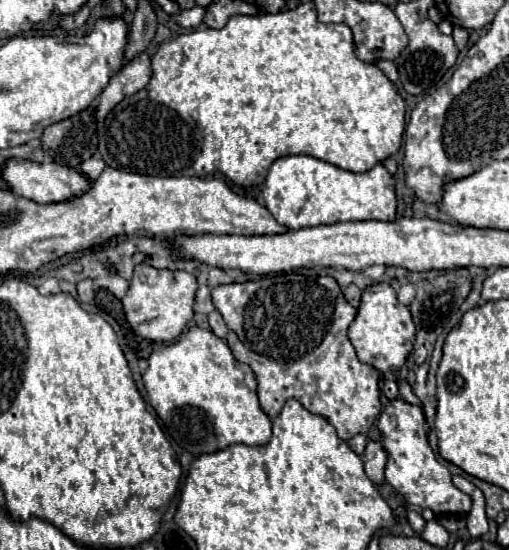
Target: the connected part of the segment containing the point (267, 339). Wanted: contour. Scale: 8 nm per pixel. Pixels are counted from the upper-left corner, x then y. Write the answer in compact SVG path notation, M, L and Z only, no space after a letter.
M296 272L274 274L256 282L218 286L212 290L212 302L228 326L226 342L234 358L248 364L256 374L260 406L272 420L280 414L288 398L296 398L308 412L326 418L342 440L350 440L356 434L368 434L382 408L378 400L380 372L358 360L346 336L348 326L356 316L356 308L344 300L334 278L308 278Z

